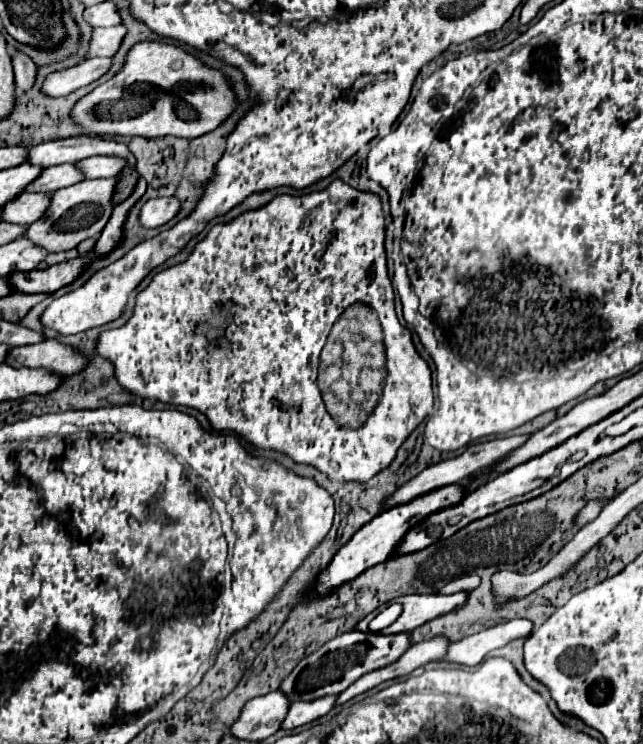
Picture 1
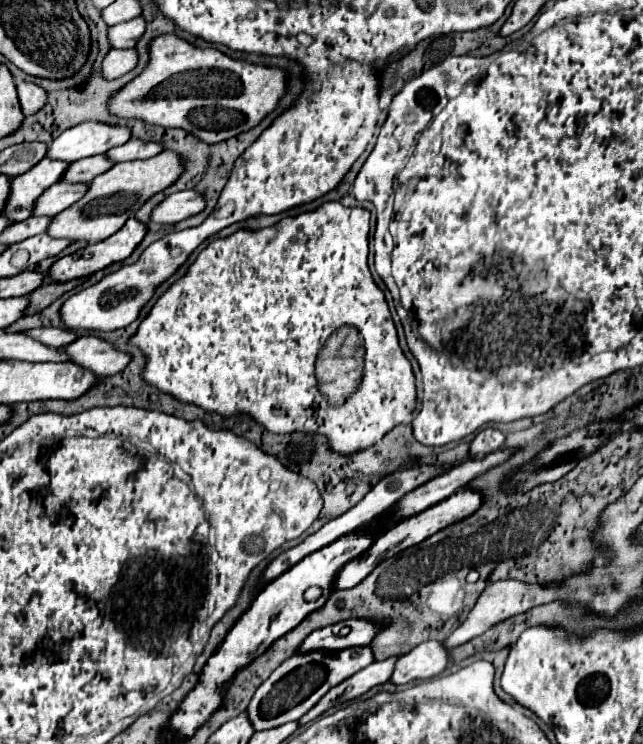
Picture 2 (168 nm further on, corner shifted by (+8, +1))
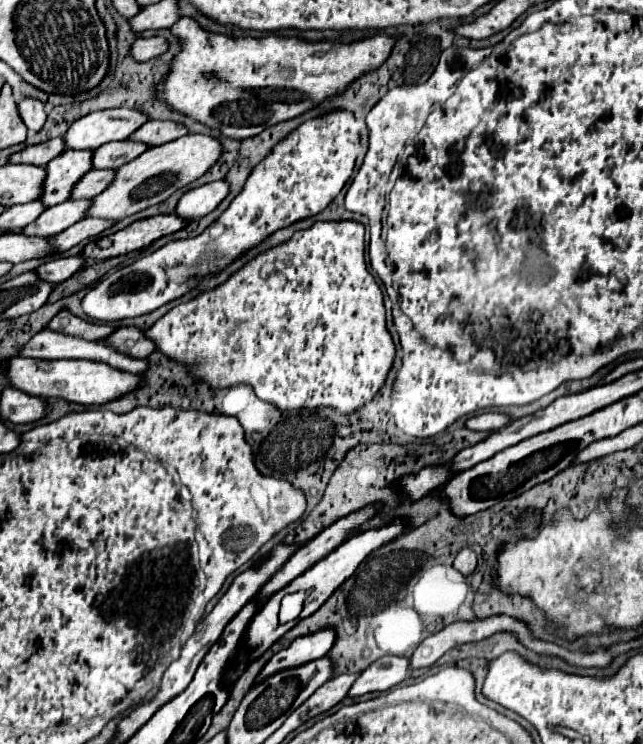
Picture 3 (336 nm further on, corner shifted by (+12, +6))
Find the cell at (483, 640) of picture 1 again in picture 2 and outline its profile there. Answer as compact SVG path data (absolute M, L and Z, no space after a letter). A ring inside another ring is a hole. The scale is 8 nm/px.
M420 642L408 654L398 658L390 682L394 686L400 686L414 680L426 680L430 676L440 674L448 664L448 650L440 642Z

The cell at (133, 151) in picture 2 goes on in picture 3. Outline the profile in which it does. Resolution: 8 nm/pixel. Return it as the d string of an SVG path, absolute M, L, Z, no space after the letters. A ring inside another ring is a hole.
M146 121L140 129L136 129L128 139L130 141L140 141L148 147L160 145L160 143L168 143L174 141L182 135L186 135L188 129L180 123L172 123L172 121Z

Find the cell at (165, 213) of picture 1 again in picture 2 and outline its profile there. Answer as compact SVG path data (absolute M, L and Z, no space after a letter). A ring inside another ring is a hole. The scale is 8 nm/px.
M182 190L168 196L162 204L158 204L152 212L152 222L160 224L176 224L190 216L200 214L206 208L204 196L196 194L194 190Z

